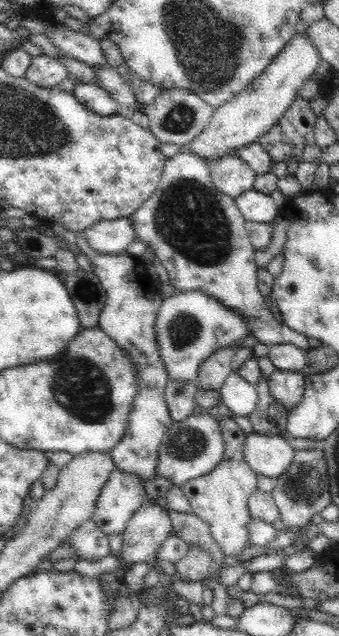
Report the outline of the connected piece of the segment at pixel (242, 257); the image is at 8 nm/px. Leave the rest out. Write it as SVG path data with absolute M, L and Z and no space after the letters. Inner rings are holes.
M184 148L174 157L168 158L156 191L131 217L137 239L144 241L148 248L155 251L157 259L168 271L168 281L177 291L200 290L220 300L238 315L245 315L245 319L249 321L251 335L267 346L292 344L304 353L310 351L308 336L297 334L296 331L284 325L284 322L276 321L268 304L264 302L263 296L257 289L258 266L255 262L255 249L245 227L246 221L238 210L234 198L221 193L212 184L206 160Z

